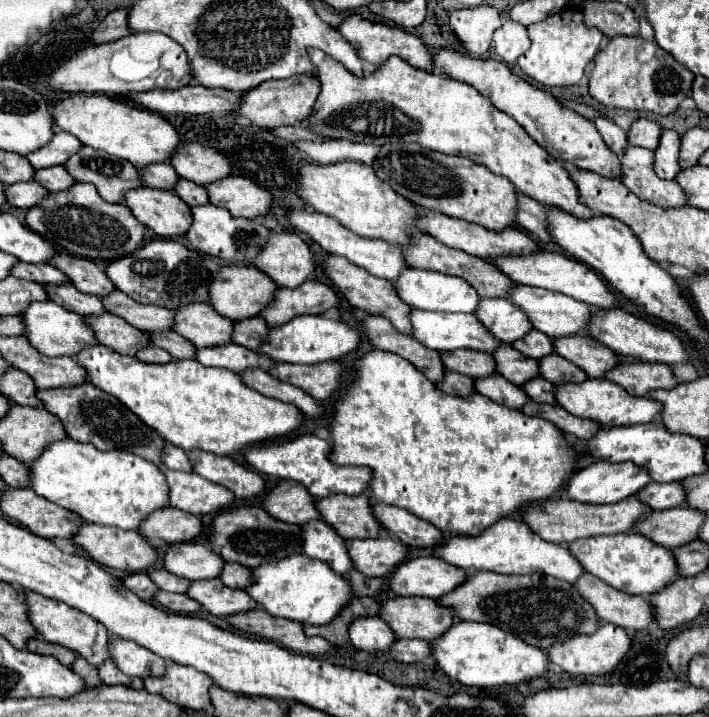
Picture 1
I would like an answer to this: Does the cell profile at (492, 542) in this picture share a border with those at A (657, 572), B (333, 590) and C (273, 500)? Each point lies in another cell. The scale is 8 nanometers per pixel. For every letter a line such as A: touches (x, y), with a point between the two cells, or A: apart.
A: touches (574, 559)
B: apart
C: apart

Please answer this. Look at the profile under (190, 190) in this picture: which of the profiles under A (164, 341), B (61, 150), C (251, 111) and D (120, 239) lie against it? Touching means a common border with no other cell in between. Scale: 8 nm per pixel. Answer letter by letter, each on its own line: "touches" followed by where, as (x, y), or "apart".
A: apart
B: apart
C: apart
D: apart

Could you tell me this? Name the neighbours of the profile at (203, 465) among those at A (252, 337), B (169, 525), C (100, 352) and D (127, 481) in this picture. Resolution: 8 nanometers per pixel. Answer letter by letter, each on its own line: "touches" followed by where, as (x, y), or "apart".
A: apart
B: apart
C: touches (208, 452)
D: apart

